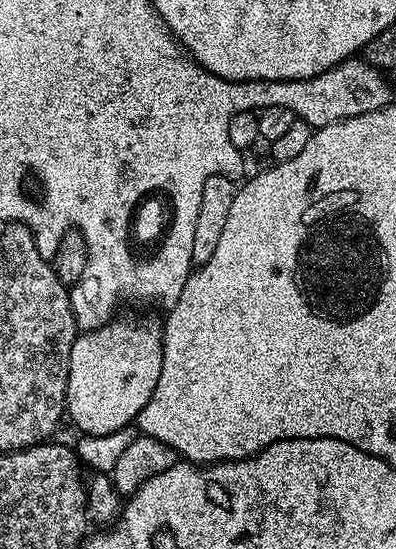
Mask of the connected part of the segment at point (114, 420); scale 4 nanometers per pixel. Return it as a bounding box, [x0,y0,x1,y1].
[65,315,161,435]

